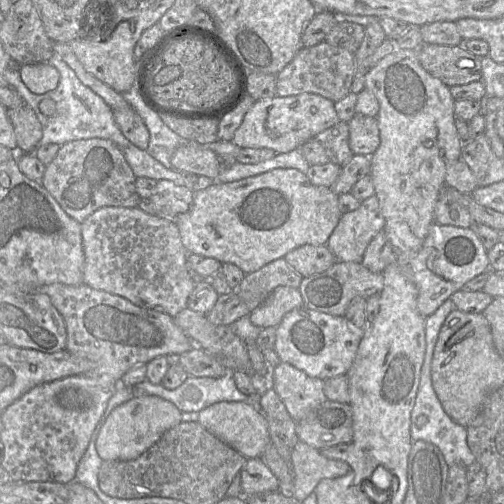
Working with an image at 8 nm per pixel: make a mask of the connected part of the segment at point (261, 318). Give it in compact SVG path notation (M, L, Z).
M279 286L248 316L252 324L257 327L277 327L287 313L303 306L302 295L298 288Z

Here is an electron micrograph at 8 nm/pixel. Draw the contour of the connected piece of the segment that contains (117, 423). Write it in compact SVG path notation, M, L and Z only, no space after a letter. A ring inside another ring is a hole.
M158 396L135 397L110 413L96 440L97 453L103 461L134 460L153 446L166 431L180 424L181 413L172 402Z

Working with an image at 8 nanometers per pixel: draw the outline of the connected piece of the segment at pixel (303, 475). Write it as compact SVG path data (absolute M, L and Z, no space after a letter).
M298 441L291 454L294 497L302 502L322 479L338 478L350 472L348 463L324 457L320 450Z

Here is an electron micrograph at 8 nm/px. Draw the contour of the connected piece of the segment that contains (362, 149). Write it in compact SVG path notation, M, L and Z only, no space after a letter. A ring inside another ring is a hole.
M355 114L347 124L352 152L371 156L380 144L377 117Z

